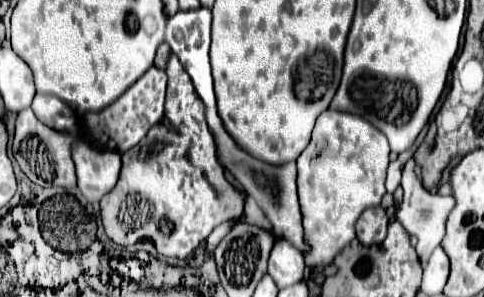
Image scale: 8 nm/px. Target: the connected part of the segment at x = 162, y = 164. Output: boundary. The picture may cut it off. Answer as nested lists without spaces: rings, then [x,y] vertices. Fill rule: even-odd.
[[[170,51],[167,60],[164,57],[155,57],[154,65],[169,75],[165,119],[161,125],[155,125],[147,133],[147,137],[141,143],[137,143],[137,147],[123,153],[123,167],[119,181],[115,189],[101,199],[101,221],[107,237],[117,245],[127,247],[137,243],[139,239],[151,239],[161,255],[185,259],[203,239],[209,237],[209,233],[217,225],[223,223],[225,215],[231,215],[231,219],[243,215],[243,195],[235,191],[233,185],[225,179],[225,171],[215,155],[213,137],[209,135],[205,123],[201,99],[197,97],[191,77],[187,75],[178,57]]]

